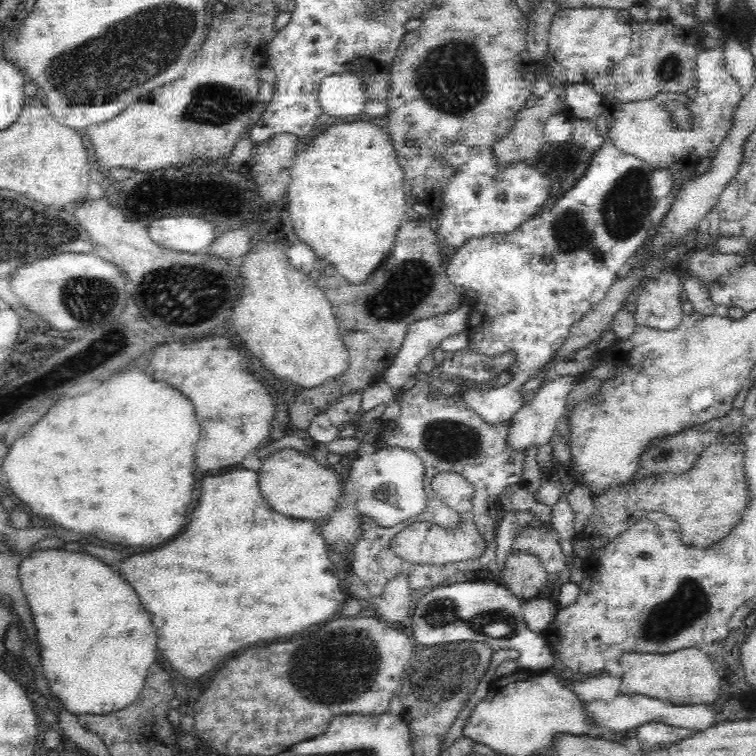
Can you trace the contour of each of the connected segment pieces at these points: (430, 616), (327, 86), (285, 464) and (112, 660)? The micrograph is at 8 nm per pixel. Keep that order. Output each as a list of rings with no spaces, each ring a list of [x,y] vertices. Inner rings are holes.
[[[494,580],[458,582],[427,589],[412,611],[415,646],[432,647],[448,642],[480,642],[491,650],[514,649],[519,652],[518,667],[534,673],[553,671],[554,650],[543,633],[534,633],[523,618],[523,604]]]
[[[332,74],[321,80],[317,94],[317,106],[321,112],[332,118],[356,118],[362,114],[366,104],[366,98],[361,91],[360,80],[351,74]]]
[[[284,448],[261,460],[257,473],[260,496],[270,504],[272,510],[286,518],[294,520],[320,520],[332,514],[337,500],[342,498],[340,482],[329,467],[316,464],[313,457],[303,455],[301,451]]]
[[[38,550],[30,554],[20,563],[19,579],[36,626],[40,676],[58,704],[76,717],[84,714],[102,716],[132,704],[142,692],[148,670],[156,660],[154,628],[150,616],[142,612],[132,586],[88,554],[64,554],[58,550]]]

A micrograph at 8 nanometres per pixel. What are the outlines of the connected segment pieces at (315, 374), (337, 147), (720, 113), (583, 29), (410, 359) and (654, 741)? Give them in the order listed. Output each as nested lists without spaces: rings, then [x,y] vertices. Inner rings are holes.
[[[258,244],[242,260],[242,275],[246,279],[246,292],[242,292],[238,304],[232,310],[230,322],[238,336],[246,342],[252,357],[258,358],[262,368],[274,378],[303,390],[312,390],[336,380],[350,366],[350,353],[342,340],[332,307],[314,279],[292,267],[283,246]]]
[[[368,122],[330,125],[311,143],[301,144],[289,177],[287,212],[298,240],[309,246],[316,258],[326,260],[352,286],[360,286],[391,254],[398,229],[411,216],[405,202],[408,193],[405,178],[386,129]]]
[[[720,47],[702,49],[696,55],[693,71],[695,88],[692,93],[670,91],[658,93],[651,99],[607,103],[603,115],[614,147],[654,168],[675,169],[682,165],[695,165],[704,158],[713,160],[735,126],[734,112],[745,91],[727,71],[723,49]],[[671,100],[684,101],[692,111],[693,128],[690,131],[678,130],[672,126],[670,114],[661,107],[664,101]]]
[[[590,6],[560,10],[552,18],[549,34],[552,60],[559,64],[551,67],[550,78],[555,84],[564,85],[591,84],[606,76],[630,52],[632,38],[618,10]]]
[[[461,304],[456,310],[446,314],[420,319],[409,324],[392,364],[380,374],[381,380],[385,381],[392,390],[398,392],[398,389],[402,388],[404,383],[419,371],[420,360],[424,356],[428,356],[430,352],[433,352],[439,346],[441,340],[448,338],[454,333],[464,332],[467,326],[469,308],[470,304]]]
[[[648,721],[637,727],[636,738],[640,748],[651,749],[653,746],[663,747],[680,742],[693,732],[682,725],[670,725],[664,721]]]

